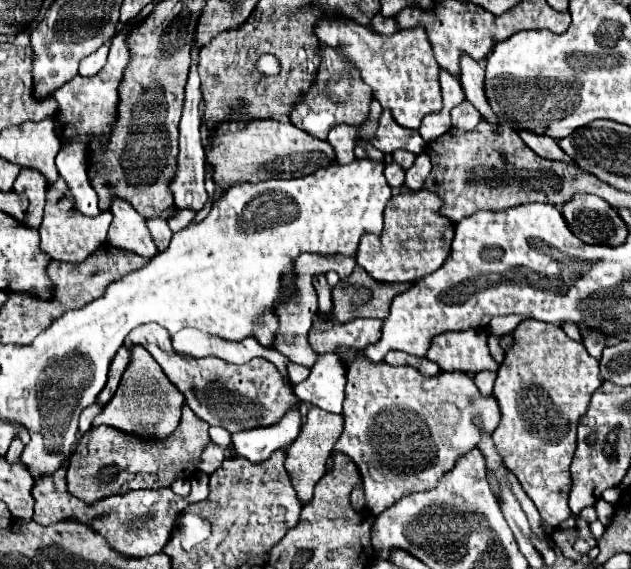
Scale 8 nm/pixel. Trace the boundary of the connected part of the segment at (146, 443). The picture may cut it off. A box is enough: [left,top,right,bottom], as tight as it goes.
[68,405,210,503]

